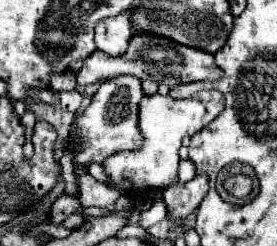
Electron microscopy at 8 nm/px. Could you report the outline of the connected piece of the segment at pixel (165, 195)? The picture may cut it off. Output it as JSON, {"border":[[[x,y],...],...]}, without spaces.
{"border":[[[196,175],[188,183],[168,185],[168,189],[162,191],[162,201],[166,205],[166,217],[168,219],[184,219],[192,211],[198,209],[202,203],[202,197],[208,193],[208,177]]]}

